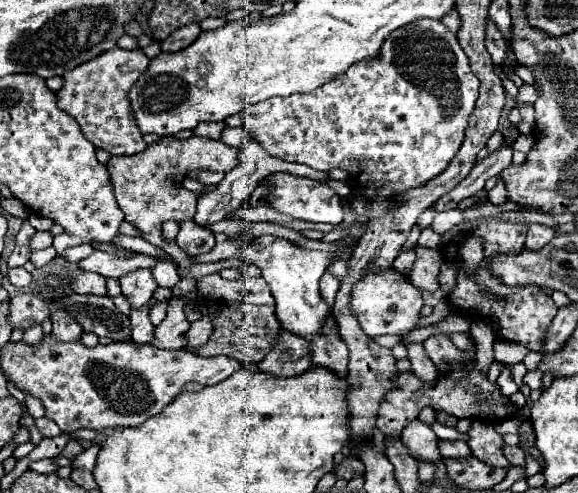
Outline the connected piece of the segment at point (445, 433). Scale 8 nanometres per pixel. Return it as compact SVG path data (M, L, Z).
M433 422L433 424L431 424L431 430L433 430L433 432L437 434L437 438L441 438L441 440L457 440L457 438L465 440L465 438L467 438L467 434L459 434L455 428L441 426L439 422Z

